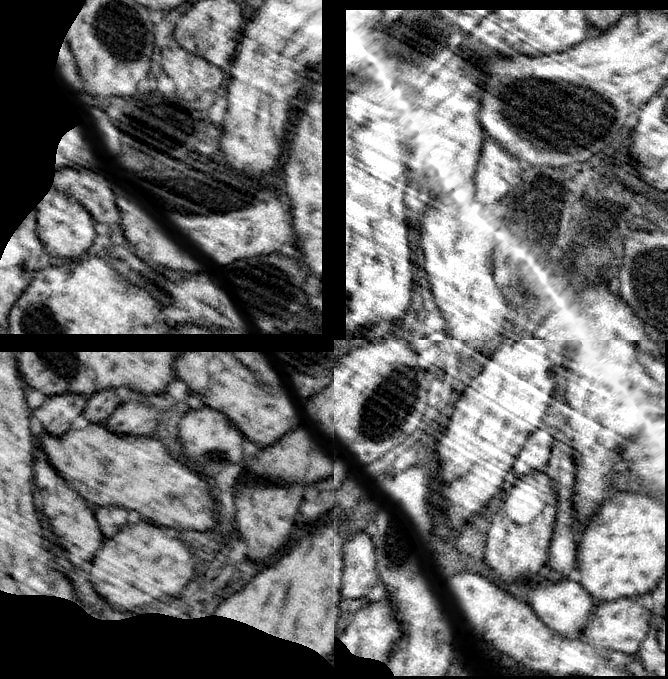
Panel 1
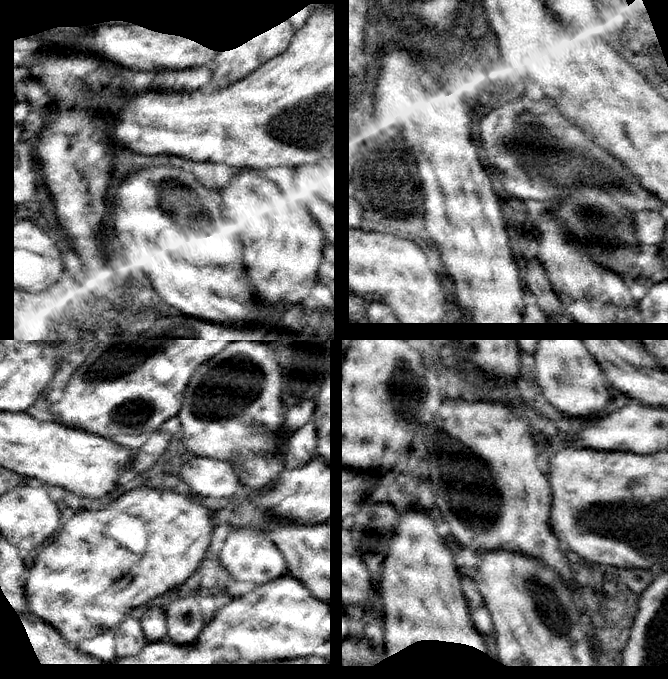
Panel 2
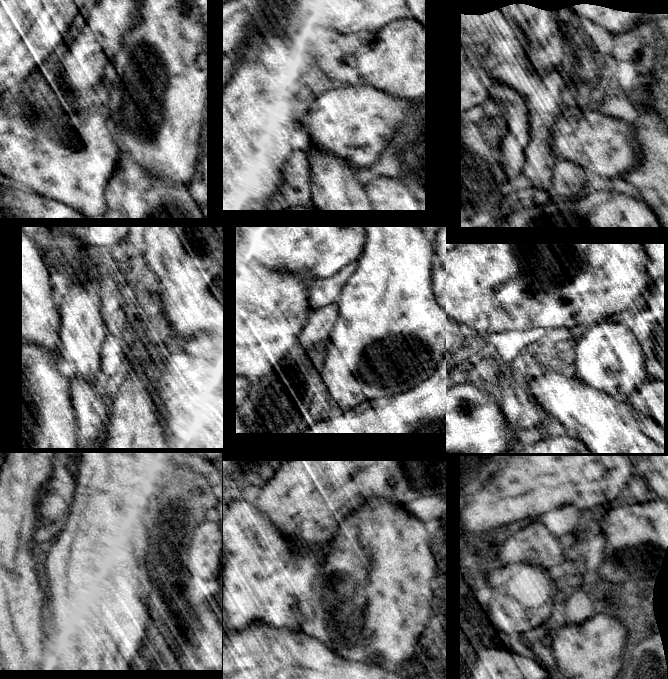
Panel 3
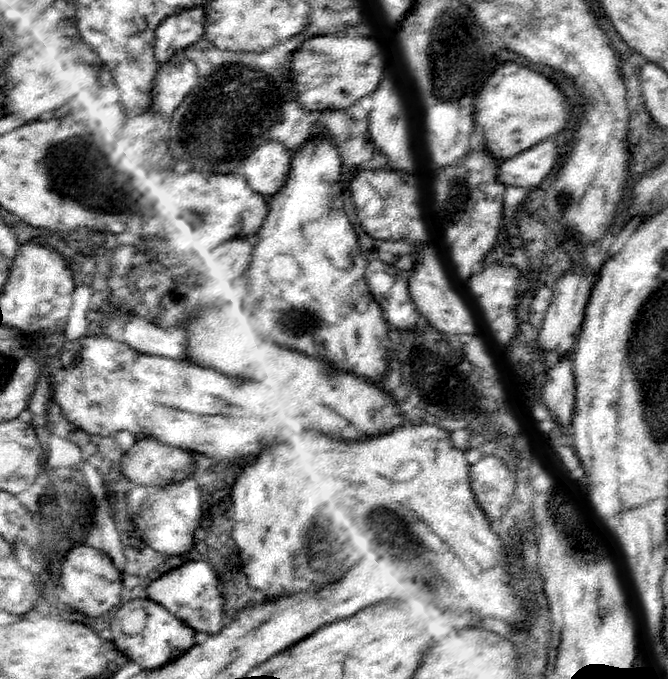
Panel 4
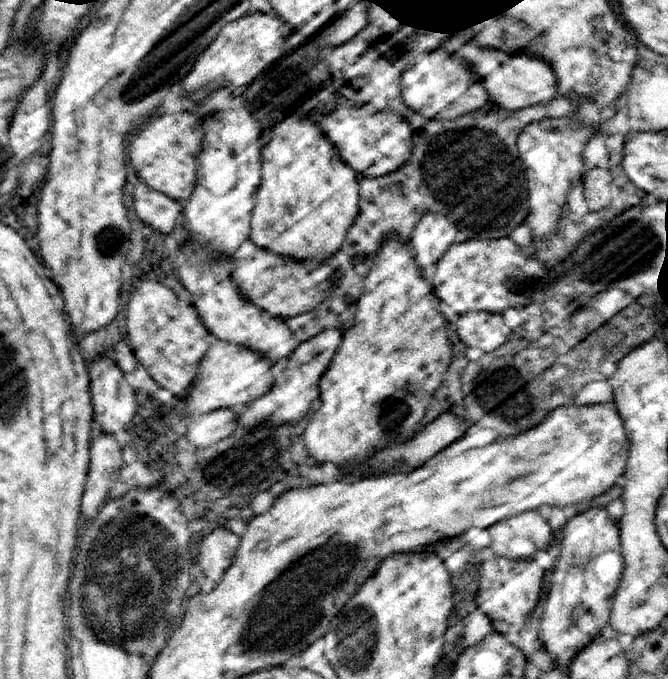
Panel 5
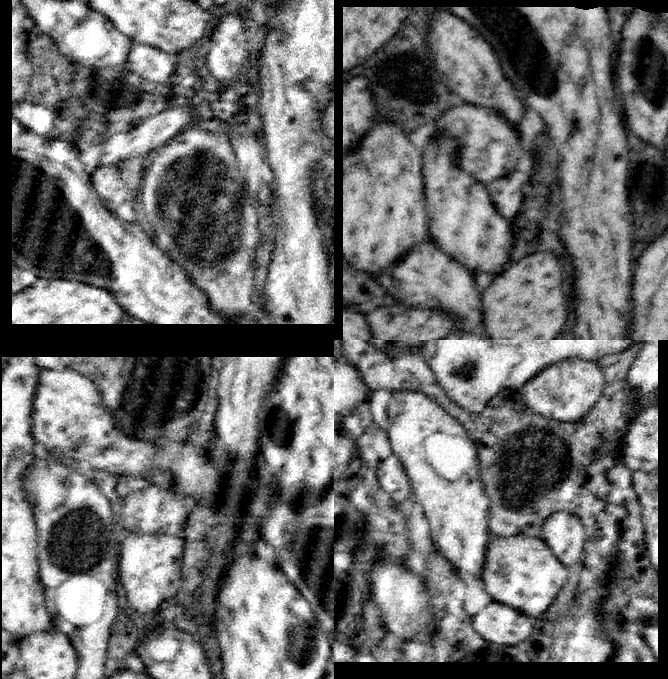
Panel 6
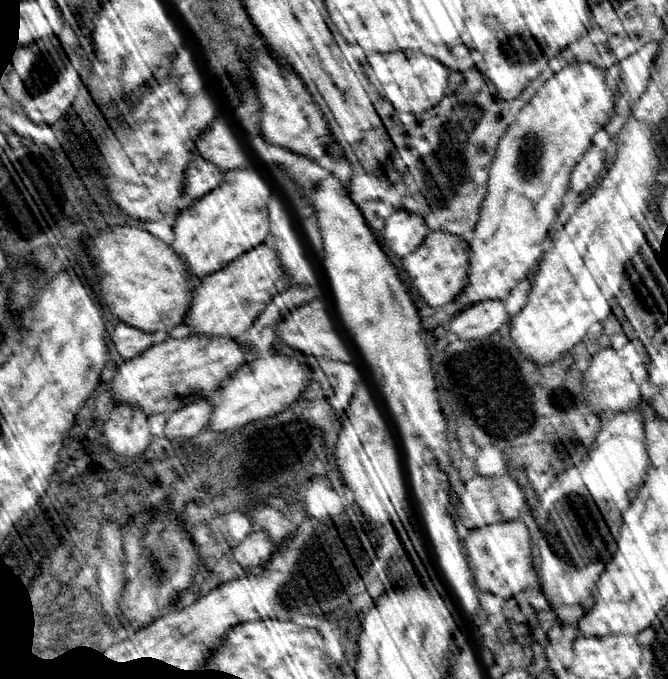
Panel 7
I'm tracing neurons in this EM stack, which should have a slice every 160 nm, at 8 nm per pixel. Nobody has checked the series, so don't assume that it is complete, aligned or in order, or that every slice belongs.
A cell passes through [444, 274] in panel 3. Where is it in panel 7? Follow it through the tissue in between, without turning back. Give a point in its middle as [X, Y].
[481, 320]

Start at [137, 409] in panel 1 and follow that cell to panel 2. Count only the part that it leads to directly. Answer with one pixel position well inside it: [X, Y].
[184, 618]

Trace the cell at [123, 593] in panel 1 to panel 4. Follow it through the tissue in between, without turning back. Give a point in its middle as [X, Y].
[247, 16]

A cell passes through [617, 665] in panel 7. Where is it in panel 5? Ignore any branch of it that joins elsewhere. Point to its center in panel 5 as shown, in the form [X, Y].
[599, 672]

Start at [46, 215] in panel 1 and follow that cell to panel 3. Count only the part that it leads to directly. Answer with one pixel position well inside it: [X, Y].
[608, 357]

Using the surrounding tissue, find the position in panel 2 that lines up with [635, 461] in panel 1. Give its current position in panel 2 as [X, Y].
[624, 283]

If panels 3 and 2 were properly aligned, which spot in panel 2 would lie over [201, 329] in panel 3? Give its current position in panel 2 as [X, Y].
[442, 375]

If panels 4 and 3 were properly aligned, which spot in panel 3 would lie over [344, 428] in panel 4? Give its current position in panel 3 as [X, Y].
[340, 505]

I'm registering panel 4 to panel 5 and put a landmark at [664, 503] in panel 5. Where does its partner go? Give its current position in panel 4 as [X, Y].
[17, 428]

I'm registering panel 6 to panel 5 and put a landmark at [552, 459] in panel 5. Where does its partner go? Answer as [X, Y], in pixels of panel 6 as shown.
[110, 439]

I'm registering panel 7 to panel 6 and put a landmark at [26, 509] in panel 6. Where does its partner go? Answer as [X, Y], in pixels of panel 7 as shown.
[632, 497]

